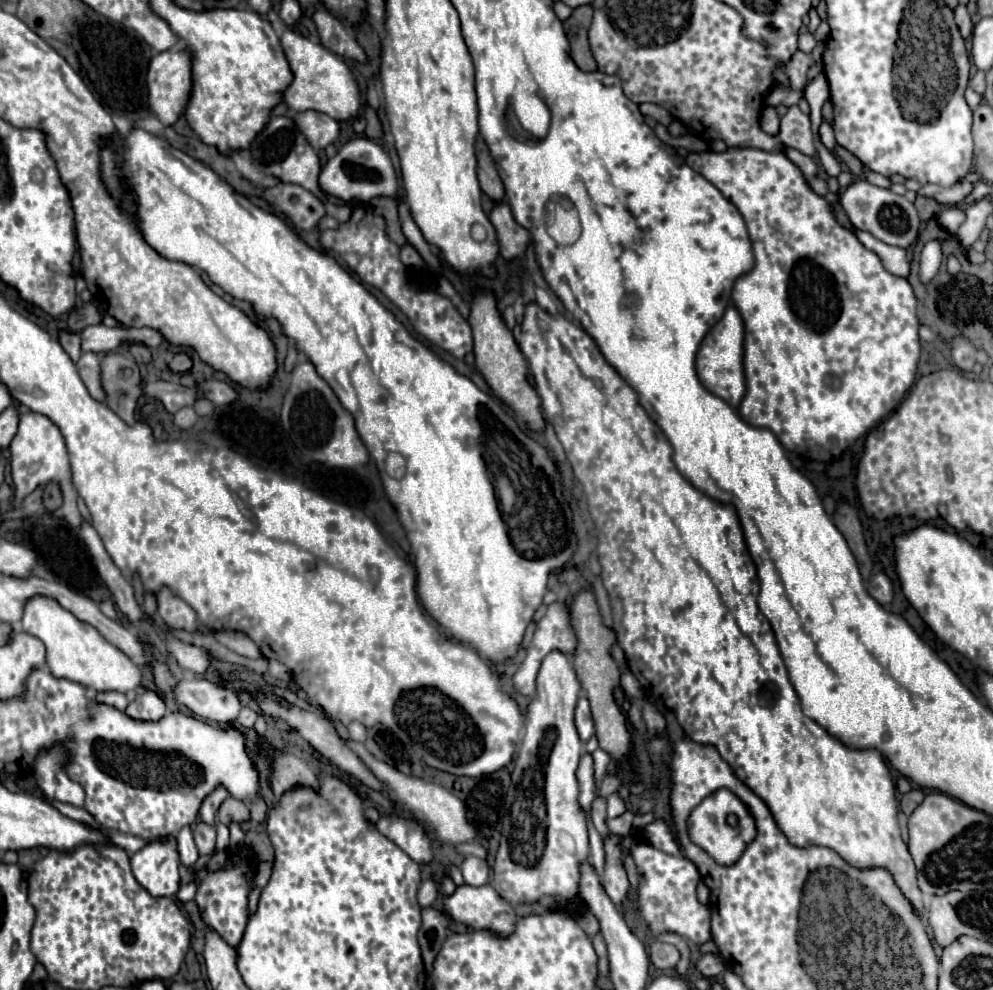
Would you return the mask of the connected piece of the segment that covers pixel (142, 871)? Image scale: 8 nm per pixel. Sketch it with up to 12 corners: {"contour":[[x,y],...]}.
{"contour":[[176,837],[132,855],[136,881],[154,897],[180,887]]}

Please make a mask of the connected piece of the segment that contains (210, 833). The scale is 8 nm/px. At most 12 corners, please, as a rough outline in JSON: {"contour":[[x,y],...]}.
{"contour":[[200,821],[194,841],[200,855],[212,855],[216,849],[216,827]]}

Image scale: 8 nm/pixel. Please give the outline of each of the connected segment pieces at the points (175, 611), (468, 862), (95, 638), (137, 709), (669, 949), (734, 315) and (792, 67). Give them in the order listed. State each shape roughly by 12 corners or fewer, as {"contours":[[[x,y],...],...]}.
{"contours":[[[172,591],[156,595],[158,615],[172,629],[196,629],[196,613]],[[464,857],[460,871],[468,885],[486,885],[490,867],[480,857]],[[34,595],[20,629],[54,677],[140,691],[142,671],[56,599]],[[144,689],[126,707],[132,719],[156,721],[166,715],[160,693]],[[654,941],[650,961],[658,969],[674,969],[680,951],[674,945]],[[734,307],[708,331],[696,373],[738,409],[746,391],[744,323]],[[802,51],[782,67],[790,77],[792,89],[806,87],[810,55]]]}

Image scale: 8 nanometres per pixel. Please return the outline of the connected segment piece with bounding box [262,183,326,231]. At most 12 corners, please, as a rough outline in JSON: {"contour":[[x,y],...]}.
{"contour":[[278,183],[262,195],[302,231],[326,215],[324,203],[300,185]]}

